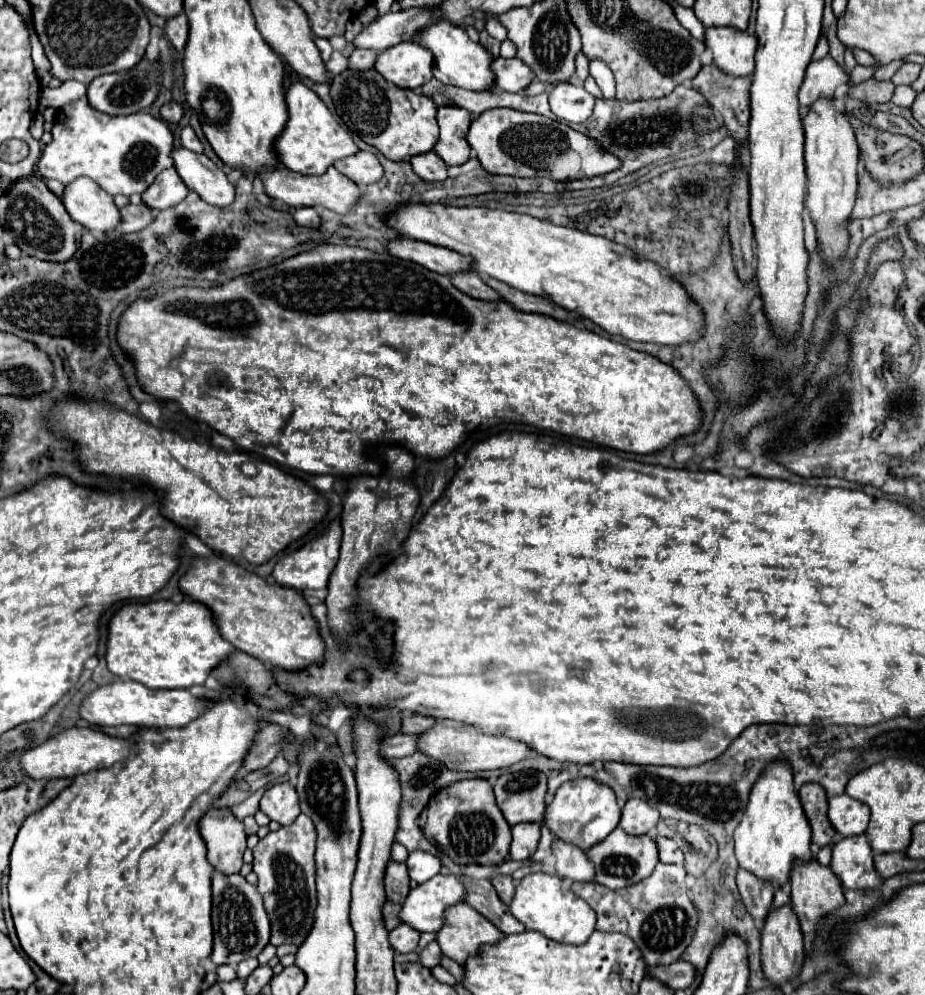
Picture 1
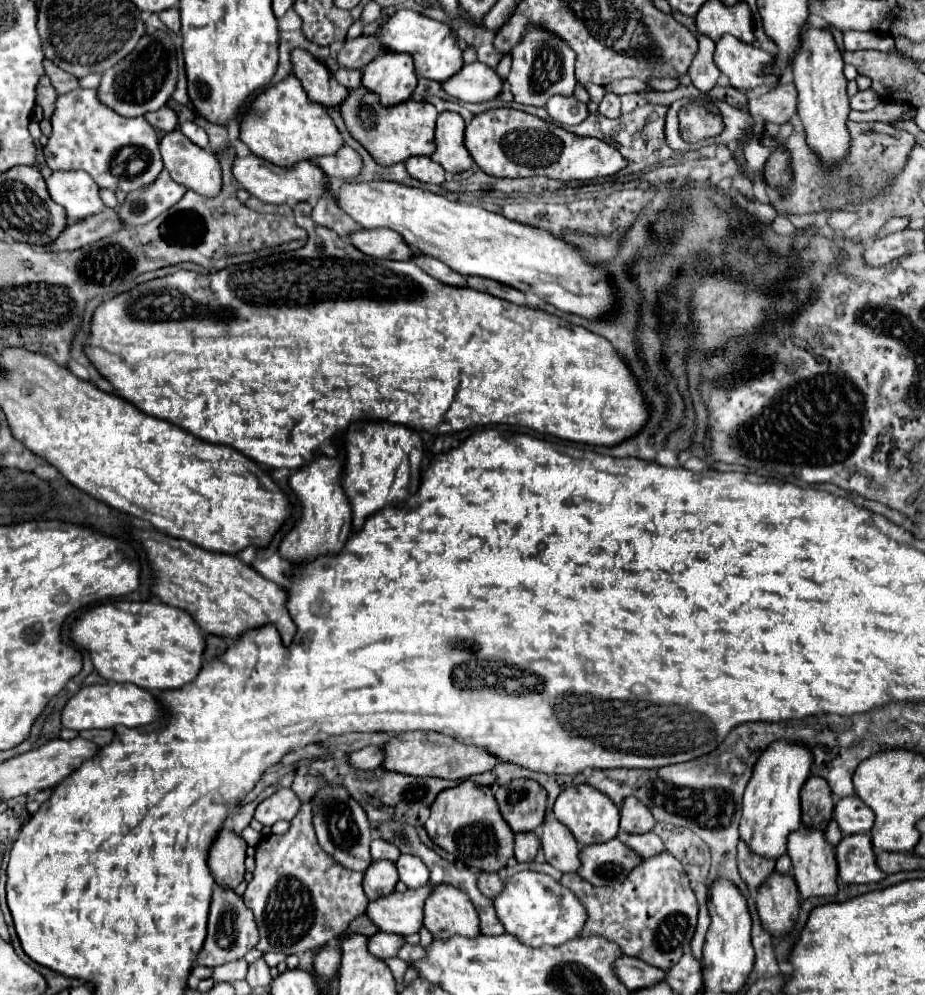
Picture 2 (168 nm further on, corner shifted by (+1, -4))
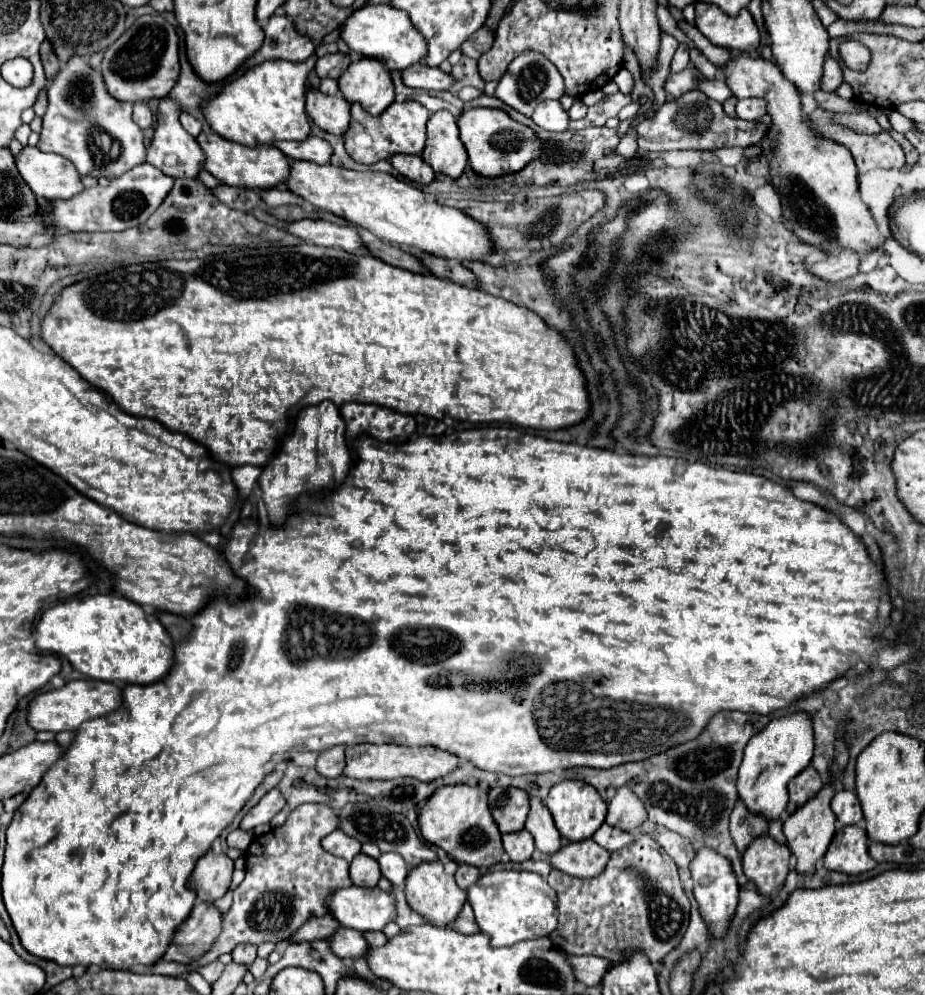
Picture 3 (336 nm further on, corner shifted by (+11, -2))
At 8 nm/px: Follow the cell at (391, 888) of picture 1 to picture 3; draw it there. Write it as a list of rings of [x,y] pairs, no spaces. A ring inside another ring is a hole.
[[[358,854],[350,864],[350,878],[356,886],[374,888],[380,880],[380,868],[378,862],[366,854]]]

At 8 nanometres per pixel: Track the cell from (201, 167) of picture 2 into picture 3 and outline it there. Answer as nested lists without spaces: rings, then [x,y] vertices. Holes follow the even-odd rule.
[[[164,96],[160,98],[160,104],[158,104],[158,114],[156,114],[156,128],[154,128],[154,140],[152,140],[152,146],[146,154],[146,162],[160,168],[164,174],[172,176],[172,178],[190,178],[194,180],[196,174],[202,170],[202,160],[204,160],[204,154],[198,146],[198,142],[194,140],[194,136],[190,136],[182,124],[180,124],[180,114],[182,114],[182,106],[172,100],[170,96]]]

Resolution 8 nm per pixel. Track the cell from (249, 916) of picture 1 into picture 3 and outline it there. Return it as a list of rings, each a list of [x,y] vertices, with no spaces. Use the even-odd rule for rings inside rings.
[[[196,900],[190,916],[178,926],[172,942],[168,944],[162,960],[186,964],[186,960],[194,960],[198,952],[206,952],[210,944],[218,938],[222,926],[222,914],[214,904],[206,904]]]

